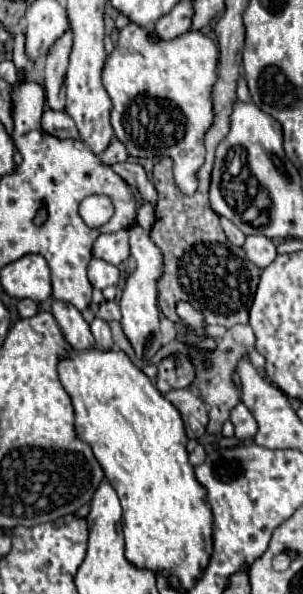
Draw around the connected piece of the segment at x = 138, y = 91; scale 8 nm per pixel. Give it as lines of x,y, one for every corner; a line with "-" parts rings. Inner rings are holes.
129,22
123,30
119,30
117,46
103,66
103,86
113,100
111,126
115,138
121,138
129,156
135,158
171,156
175,162
175,182
187,196
197,190
197,172
205,160
203,134
213,120
211,88
217,80
217,56
219,50
215,42
199,30
189,30
173,40
149,40
149,32
143,26

